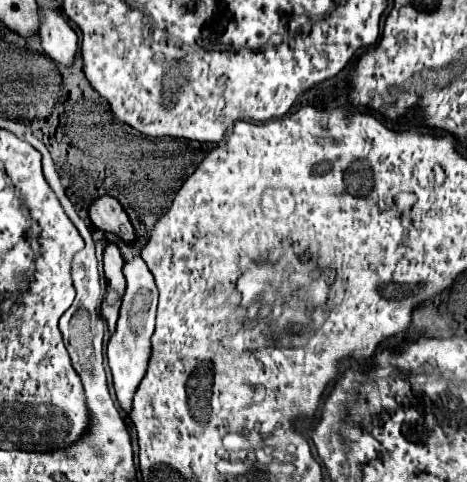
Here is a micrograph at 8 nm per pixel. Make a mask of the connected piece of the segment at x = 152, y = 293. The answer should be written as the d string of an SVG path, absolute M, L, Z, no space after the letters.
M134 257L132 261L128 261L124 265L124 275L128 281L128 289L120 307L120 319L116 325L116 333L110 337L108 343L108 365L112 371L112 379L114 379L114 391L116 391L116 399L120 403L120 407L130 413L132 409L132 397L142 381L142 377L146 375L148 369L148 361L152 355L152 343L150 337L154 333L154 325L156 325L156 303L158 303L158 289L154 285L154 277L148 271L146 263L142 261L142 257Z

